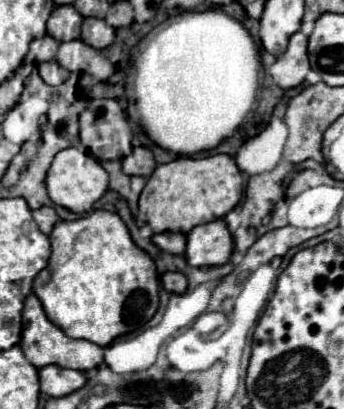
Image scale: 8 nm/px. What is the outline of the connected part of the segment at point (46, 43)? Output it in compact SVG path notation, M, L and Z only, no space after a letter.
M45 34L43 38L37 38L37 40L31 42L31 48L29 48L25 62L41 64L41 62L47 62L47 60L53 60L55 54L57 54L57 48L59 48L59 42L53 36Z

